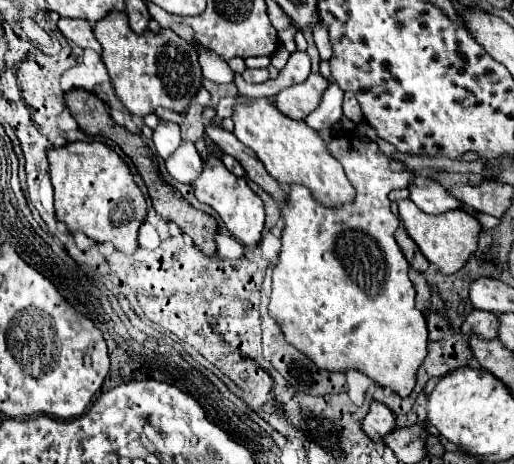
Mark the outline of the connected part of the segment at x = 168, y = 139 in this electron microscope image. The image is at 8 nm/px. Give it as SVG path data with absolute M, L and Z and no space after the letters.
M161 121L153 129L153 143L157 147L159 157L167 159L179 145L181 145L181 135L179 135L179 125L171 121Z

